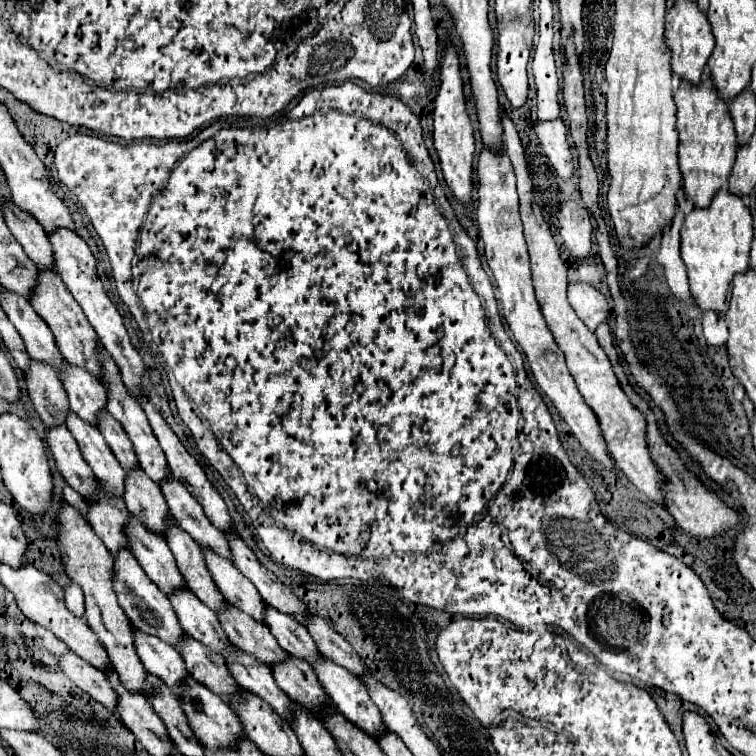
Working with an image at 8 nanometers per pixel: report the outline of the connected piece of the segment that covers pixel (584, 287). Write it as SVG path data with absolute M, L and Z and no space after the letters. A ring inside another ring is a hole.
M570 284L568 286L568 302L574 308L574 312L578 314L578 318L590 330L594 330L610 314L606 296L588 284Z

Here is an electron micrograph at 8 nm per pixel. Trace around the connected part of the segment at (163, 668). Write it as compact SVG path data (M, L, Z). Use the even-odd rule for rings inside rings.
M134 628L134 646L136 646L136 652L138 652L144 668L150 674L164 678L168 688L176 694L176 680L180 680L180 676L184 676L184 672L188 672L184 668L184 660L180 660L180 654L176 652L176 648L172 648L158 636L140 632L138 628Z

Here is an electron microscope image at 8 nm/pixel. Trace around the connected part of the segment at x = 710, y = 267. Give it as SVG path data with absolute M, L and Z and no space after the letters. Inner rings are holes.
M718 190L708 208L694 208L686 214L680 236L682 236L682 260L688 268L690 292L702 310L716 310L724 314L726 294L736 272L748 268L748 252L752 242L752 214L744 204L742 196L730 190Z

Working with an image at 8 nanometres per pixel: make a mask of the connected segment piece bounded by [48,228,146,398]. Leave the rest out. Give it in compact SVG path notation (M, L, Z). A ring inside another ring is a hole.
M56 228L54 232L48 232L48 240L50 240L52 250L54 250L56 272L60 274L62 282L68 286L68 290L72 292L72 296L76 298L76 302L80 304L80 308L84 310L84 314L86 314L88 322L92 324L92 328L98 332L104 348L112 354L112 358L120 366L122 380L124 380L126 388L130 388L132 396L138 398L140 396L140 388L146 382L146 368L142 364L140 354L130 344L128 332L126 332L126 328L122 324L122 316L118 314L116 306L110 302L110 298L106 296L106 292L102 288L102 282L100 282L98 272L96 272L96 260L92 256L88 244L76 232L66 230L66 228Z

